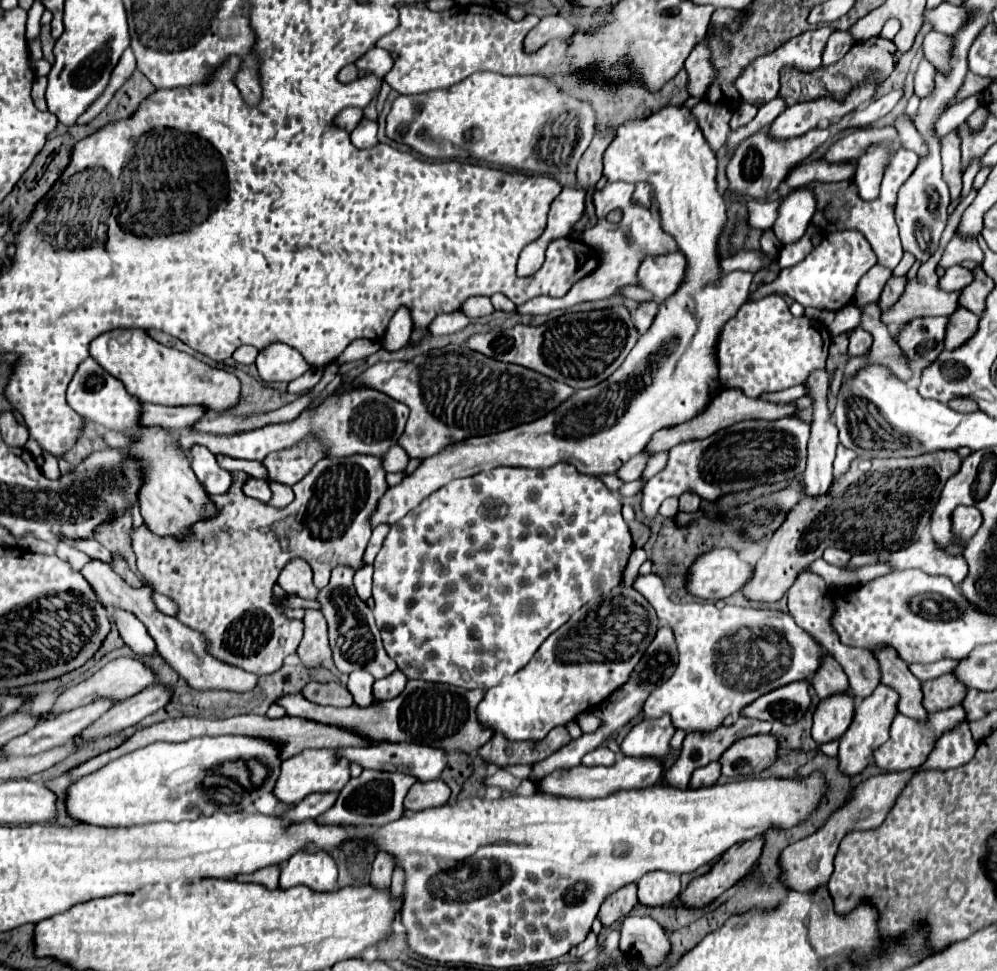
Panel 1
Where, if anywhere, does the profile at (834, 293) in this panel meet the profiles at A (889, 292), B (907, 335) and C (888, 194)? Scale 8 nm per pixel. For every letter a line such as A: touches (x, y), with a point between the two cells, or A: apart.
A: apart
B: apart
C: touches (863, 237)

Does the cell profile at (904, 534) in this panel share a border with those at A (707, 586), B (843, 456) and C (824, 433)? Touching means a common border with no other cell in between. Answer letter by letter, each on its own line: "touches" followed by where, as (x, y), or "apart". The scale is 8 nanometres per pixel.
A: touches (749, 580)
B: touches (846, 471)
C: touches (820, 495)

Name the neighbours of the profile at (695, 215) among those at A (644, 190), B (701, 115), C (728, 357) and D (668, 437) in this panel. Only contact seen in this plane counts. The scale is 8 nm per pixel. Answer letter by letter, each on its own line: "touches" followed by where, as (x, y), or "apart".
A: touches (649, 185)
B: touches (702, 131)
C: touches (716, 348)
D: touches (677, 424)

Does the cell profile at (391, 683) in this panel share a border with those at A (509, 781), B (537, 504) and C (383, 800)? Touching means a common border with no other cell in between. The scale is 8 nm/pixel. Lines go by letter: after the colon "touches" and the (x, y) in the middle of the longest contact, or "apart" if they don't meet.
A: apart
B: touches (403, 673)
C: apart

